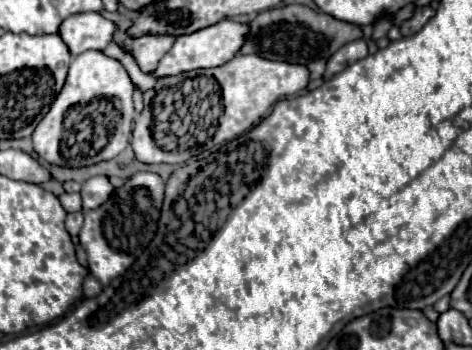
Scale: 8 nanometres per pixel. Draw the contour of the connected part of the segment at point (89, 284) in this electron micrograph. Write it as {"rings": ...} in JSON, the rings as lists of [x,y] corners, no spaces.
{"rings":[[[91,274],[85,278],[83,282],[83,292],[87,298],[95,298],[99,292],[101,292],[101,284],[97,282],[97,278],[93,278]]]}

